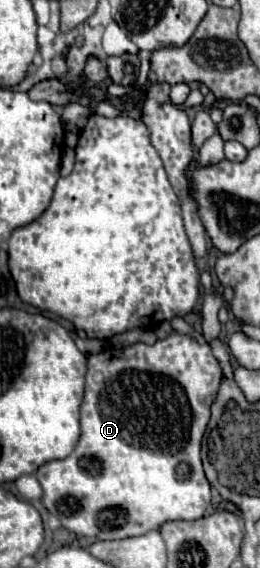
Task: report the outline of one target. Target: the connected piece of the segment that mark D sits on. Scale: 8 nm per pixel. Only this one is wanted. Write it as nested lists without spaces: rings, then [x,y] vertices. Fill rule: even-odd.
[[[173,331],[167,339],[161,339],[153,345],[147,343],[135,343],[123,349],[107,347],[101,353],[95,353],[87,361],[87,385],[85,385],[85,397],[81,403],[81,437],[73,449],[73,453],[65,459],[59,461],[49,461],[37,469],[37,481],[43,487],[43,505],[45,509],[55,515],[65,529],[69,529],[75,535],[83,537],[95,537],[95,539],[125,539],[125,537],[135,537],[143,535],[147,531],[159,529],[161,523],[165,521],[195,521],[201,519],[211,503],[211,485],[203,473],[203,463],[201,463],[201,439],[207,429],[209,417],[211,417],[211,405],[219,393],[223,379],[223,369],[215,355],[211,353],[209,343],[199,343],[193,335],[183,335]]]

